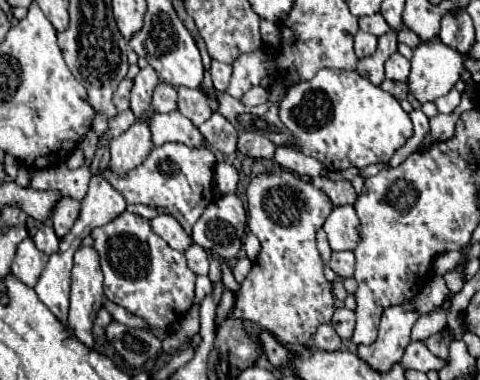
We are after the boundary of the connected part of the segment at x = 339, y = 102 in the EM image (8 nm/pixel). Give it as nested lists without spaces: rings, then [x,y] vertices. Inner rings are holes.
[[[321,69],[313,79],[289,87],[279,117],[293,137],[291,147],[321,161],[327,171],[385,163],[413,135],[411,119],[399,101],[357,71]]]

